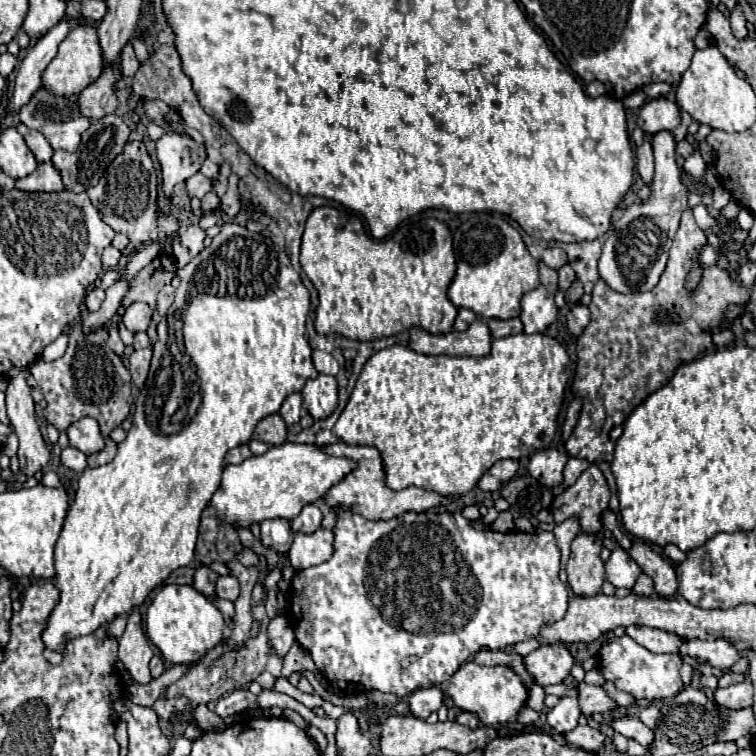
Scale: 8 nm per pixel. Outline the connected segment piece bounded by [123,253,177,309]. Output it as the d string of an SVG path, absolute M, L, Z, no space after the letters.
M157 255L147 267L139 271L139 275L131 281L131 289L125 295L125 305L133 301L145 301L151 309L155 309L155 297L163 285L171 283L175 277L175 257L173 255Z

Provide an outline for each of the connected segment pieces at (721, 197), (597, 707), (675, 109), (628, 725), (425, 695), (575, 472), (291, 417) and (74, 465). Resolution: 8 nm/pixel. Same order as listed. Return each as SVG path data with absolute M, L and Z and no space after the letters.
M722 185L713 190L713 204L715 209L722 209L731 199L731 194Z
M579 683L579 707L583 715L611 713L613 709L617 709L617 703L603 691L603 687Z
M667 97L651 99L641 107L637 125L647 133L657 133L663 129L677 129L681 123L681 109L675 101L669 101Z
M619 717L613 721L613 729L621 735L625 735L627 739L635 739L639 741L645 749L651 749L653 745L653 729L649 729L647 725L643 725L639 719L633 717Z
M439 687L429 689L417 689L407 697L407 705L411 715L419 719L427 719L433 711L437 711L445 703L445 695Z
M571 457L571 459L567 461L567 465L565 465L565 473L563 473L563 487L571 487L571 485L577 481L577 477L579 477L587 467L589 467L589 461Z
M293 393L289 395L283 405L281 405L281 411L279 415L285 419L285 423L291 427L295 423L299 423L303 414L303 399L300 393Z
M65 447L61 453L61 463L67 465L69 469L81 473L87 467L87 455L75 447Z

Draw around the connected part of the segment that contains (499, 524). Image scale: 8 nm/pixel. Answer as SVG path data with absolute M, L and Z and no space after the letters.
M509 510L499 513L497 520L491 525L495 531L508 532L514 530L514 518Z

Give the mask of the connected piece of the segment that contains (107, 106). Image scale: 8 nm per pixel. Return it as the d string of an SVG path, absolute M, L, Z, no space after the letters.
M111 63L109 67L105 67L101 77L93 85L81 91L81 97L79 97L81 113L91 119L101 119L109 113L115 113L119 103L115 95L115 83L119 77L121 77L119 63Z

